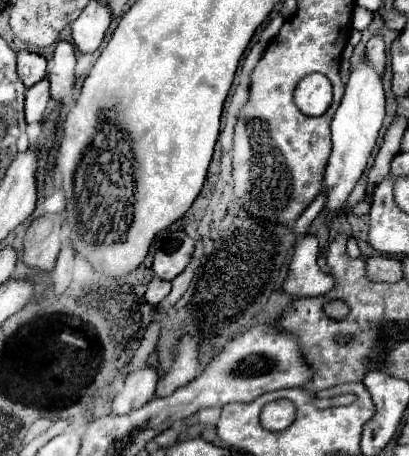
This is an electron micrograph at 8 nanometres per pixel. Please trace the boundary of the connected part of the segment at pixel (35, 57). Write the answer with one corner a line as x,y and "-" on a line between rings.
20,50
16,54
16,64
18,64
18,78
24,82
24,86
34,86
46,76
46,58
36,52

